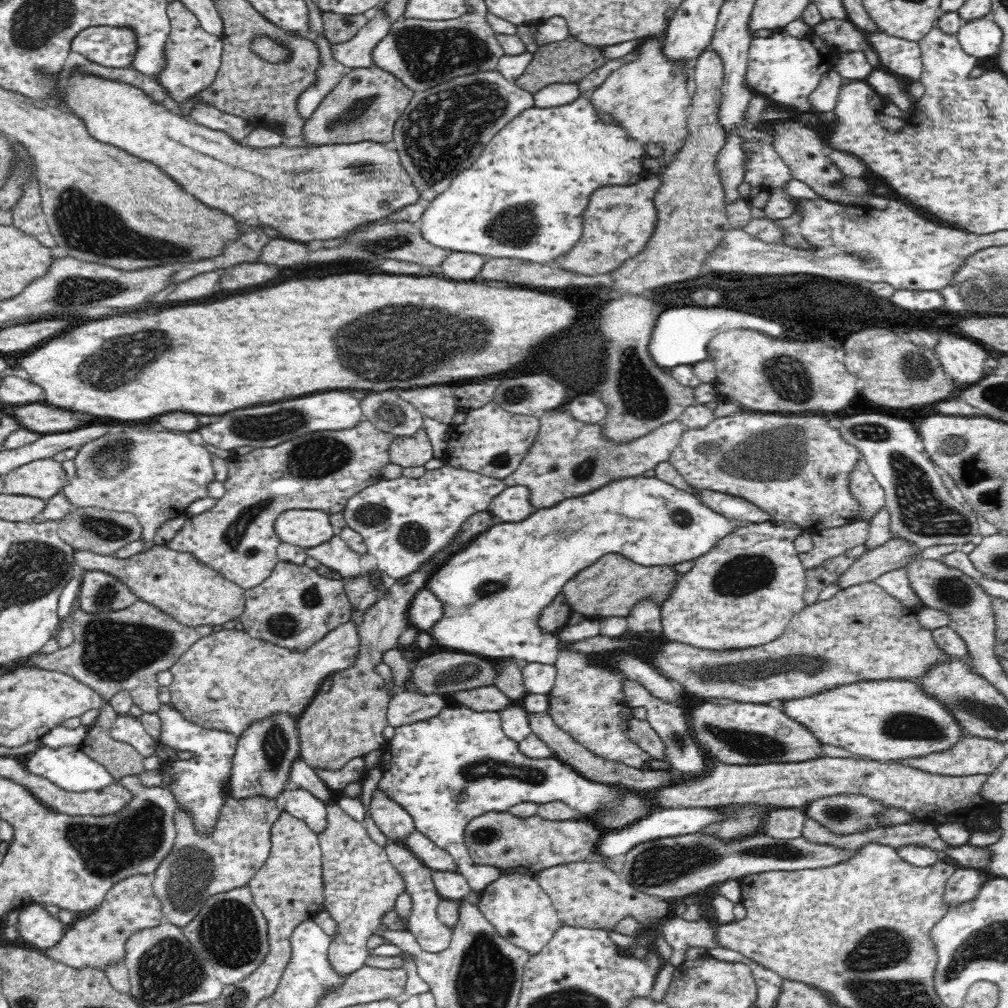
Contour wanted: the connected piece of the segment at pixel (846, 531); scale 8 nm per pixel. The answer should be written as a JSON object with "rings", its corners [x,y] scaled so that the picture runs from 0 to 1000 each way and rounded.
{"rings":[[[849,518],[837,524],[825,524],[820,527],[807,529],[808,544],[804,548],[794,549],[792,555],[799,564],[808,564],[819,556],[829,554],[858,540],[861,534],[862,520]]]}

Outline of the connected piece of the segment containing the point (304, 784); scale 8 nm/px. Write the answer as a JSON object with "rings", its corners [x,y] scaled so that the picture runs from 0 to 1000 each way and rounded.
{"rings":[[[299,753],[294,754],[290,759],[288,773],[297,783],[309,786],[313,792],[321,798],[334,798],[334,785],[325,780],[310,761],[307,761]]]}

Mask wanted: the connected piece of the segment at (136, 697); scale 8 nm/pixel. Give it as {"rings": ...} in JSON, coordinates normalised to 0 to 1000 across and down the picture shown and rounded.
{"rings":[[[139,594],[128,602],[101,609],[73,605],[73,637],[52,648],[38,647],[28,651],[23,660],[67,668],[92,683],[104,694],[109,694],[120,685],[127,686],[135,700],[144,707],[154,707],[160,700],[155,669],[170,664],[195,635],[210,629],[210,622],[177,619],[153,600]]]}

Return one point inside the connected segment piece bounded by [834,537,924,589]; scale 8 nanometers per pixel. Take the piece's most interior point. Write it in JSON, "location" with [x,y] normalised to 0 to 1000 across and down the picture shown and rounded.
{"location":[891,548]}

